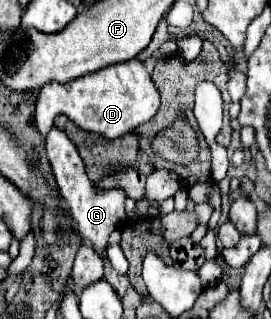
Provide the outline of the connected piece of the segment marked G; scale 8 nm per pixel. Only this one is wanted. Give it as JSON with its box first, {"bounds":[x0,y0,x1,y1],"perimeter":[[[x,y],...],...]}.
{"bounds":[46,126,128,254],"perimeter":[[[56,126],[46,136],[46,152],[48,152],[48,160],[52,164],[52,172],[56,176],[58,188],[60,188],[62,196],[66,198],[66,202],[70,206],[70,214],[76,222],[76,230],[86,240],[86,244],[90,244],[98,254],[102,254],[106,250],[106,242],[108,242],[110,232],[120,228],[120,224],[124,222],[124,202],[128,198],[126,192],[120,190],[120,188],[96,190],[96,186],[86,176],[84,162],[78,156],[76,146]]]}

